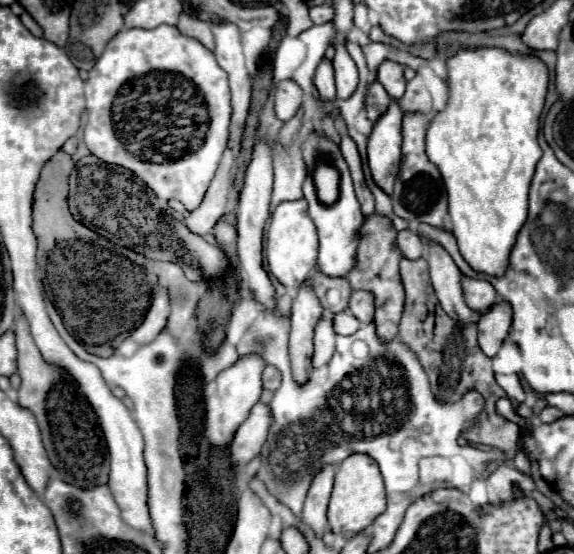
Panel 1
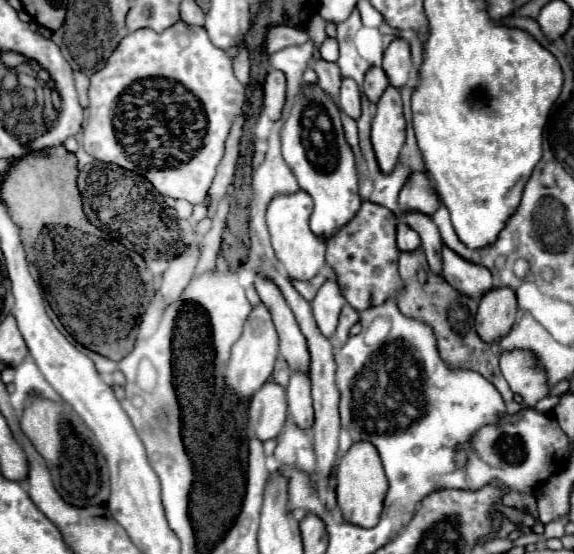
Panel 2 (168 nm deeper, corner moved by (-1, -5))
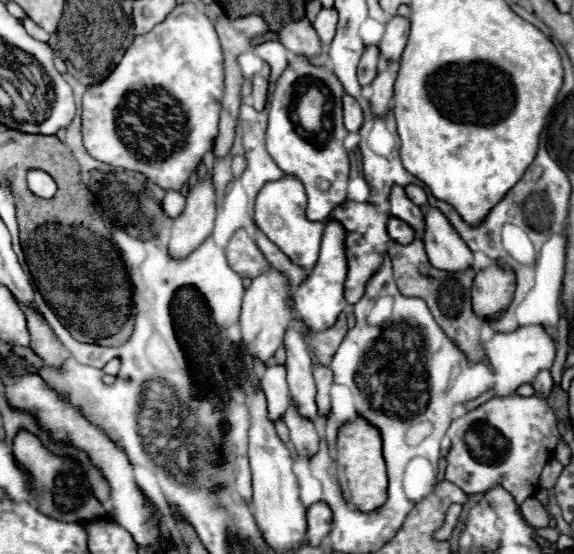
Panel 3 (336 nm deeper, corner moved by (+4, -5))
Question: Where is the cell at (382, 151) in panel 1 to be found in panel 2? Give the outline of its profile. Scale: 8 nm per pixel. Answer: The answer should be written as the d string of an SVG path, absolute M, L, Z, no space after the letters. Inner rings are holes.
M388 86L376 106L378 112L372 120L372 144L382 172L392 172L406 138L406 120L402 114L400 90Z

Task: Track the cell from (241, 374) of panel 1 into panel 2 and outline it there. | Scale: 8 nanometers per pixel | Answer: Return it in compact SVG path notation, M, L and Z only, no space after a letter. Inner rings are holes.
M260 302L248 314L244 332L232 348L232 356L226 366L226 388L238 398L250 398L266 380L270 380L276 362L276 352L278 352L278 334L268 308Z

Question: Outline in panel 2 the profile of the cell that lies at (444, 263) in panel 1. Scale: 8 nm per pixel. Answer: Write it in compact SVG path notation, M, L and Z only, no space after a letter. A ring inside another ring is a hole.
M404 212L402 220L418 232L430 268L434 268L434 272L440 274L440 270L442 270L442 260L440 260L442 238L440 238L440 232L438 232L436 224L432 222L432 218L426 214L420 214L420 212Z

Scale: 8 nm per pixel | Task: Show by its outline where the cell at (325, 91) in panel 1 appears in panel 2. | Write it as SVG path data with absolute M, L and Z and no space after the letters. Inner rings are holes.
M326 38L320 46L320 56L328 62L336 62L338 60L338 42L336 38Z

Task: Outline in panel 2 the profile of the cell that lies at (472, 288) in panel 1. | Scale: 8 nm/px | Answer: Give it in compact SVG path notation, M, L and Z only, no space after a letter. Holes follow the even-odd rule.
M446 244L442 246L442 276L466 296L482 296L494 288L488 268L464 260Z

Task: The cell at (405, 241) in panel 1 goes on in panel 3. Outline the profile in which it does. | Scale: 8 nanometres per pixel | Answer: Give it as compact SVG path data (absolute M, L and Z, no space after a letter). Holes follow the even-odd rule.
M393 216L387 222L387 232L399 244L411 244L415 240L415 230L409 224L405 224L403 220L393 218Z

